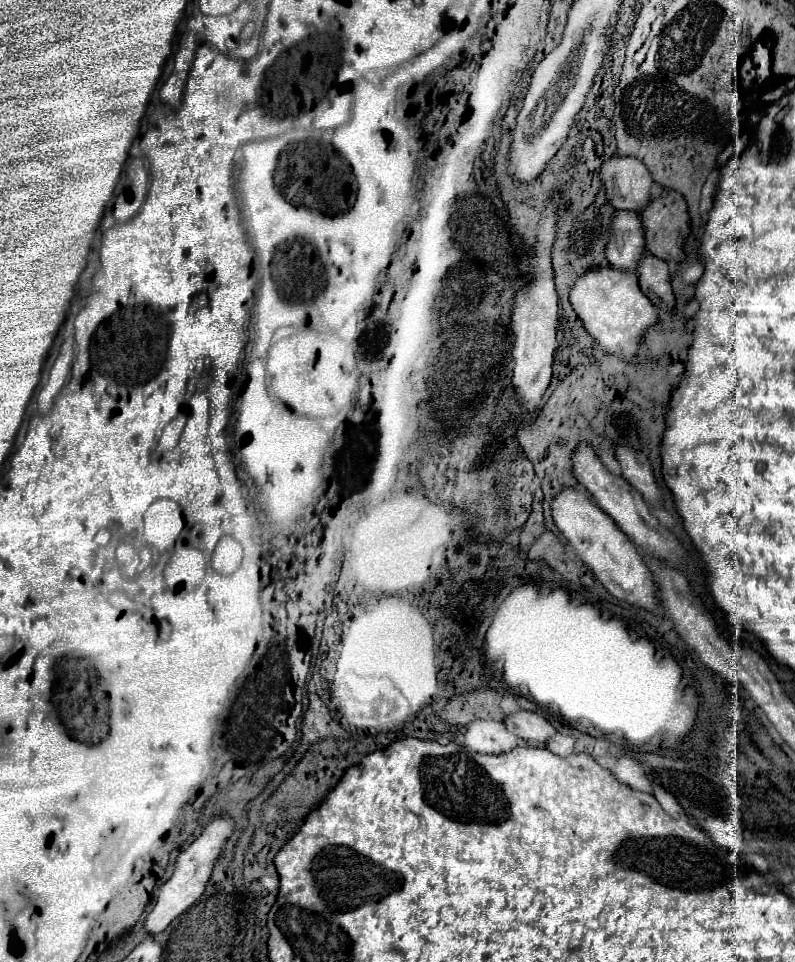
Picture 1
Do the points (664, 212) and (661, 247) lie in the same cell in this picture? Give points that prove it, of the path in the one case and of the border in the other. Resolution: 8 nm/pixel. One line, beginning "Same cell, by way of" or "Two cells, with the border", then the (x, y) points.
Same cell, by way of (669, 230)

